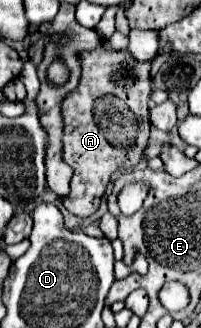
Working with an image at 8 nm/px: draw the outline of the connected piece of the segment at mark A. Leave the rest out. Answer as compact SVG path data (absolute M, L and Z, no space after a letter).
M105 45L97 47L97 49L91 49L91 51L83 51L79 53L79 63L81 63L81 79L79 79L79 85L65 95L65 99L61 101L61 115L63 115L63 161L73 169L73 177L71 177L71 193L63 199L63 205L67 207L69 213L77 215L77 217L89 217L91 213L95 213L99 209L99 203L105 195L105 189L107 189L107 183L111 179L111 175L115 171L127 171L135 165L139 165L141 157L143 157L143 149L147 149L149 145L149 107L147 107L147 101L149 101L149 93L151 93L151 63L153 59L149 61L137 61L127 49L123 51L115 51L115 49L107 49Z

